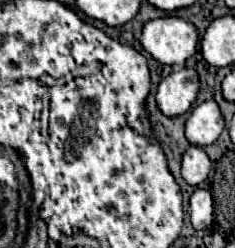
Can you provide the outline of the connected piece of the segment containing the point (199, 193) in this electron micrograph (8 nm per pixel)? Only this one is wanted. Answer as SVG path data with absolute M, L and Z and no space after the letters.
M196 188L190 198L190 220L194 228L208 228L212 224L212 194L206 188Z

